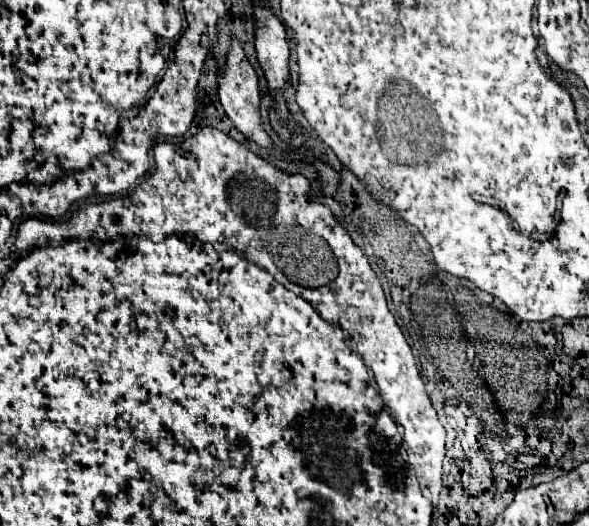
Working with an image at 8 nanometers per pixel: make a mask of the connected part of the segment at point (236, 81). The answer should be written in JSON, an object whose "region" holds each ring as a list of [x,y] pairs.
{"region":[[[232,41],[232,45],[230,45],[228,59],[226,59],[226,73],[218,81],[218,97],[220,97],[220,103],[222,103],[224,111],[226,111],[226,115],[236,125],[238,131],[242,131],[258,147],[268,149],[268,151],[274,149],[274,141],[272,141],[270,133],[264,129],[264,123],[260,119],[260,87],[258,87],[258,75],[252,69],[252,65],[248,63],[248,59],[246,59],[246,55],[242,51],[242,45],[238,41]]]}

